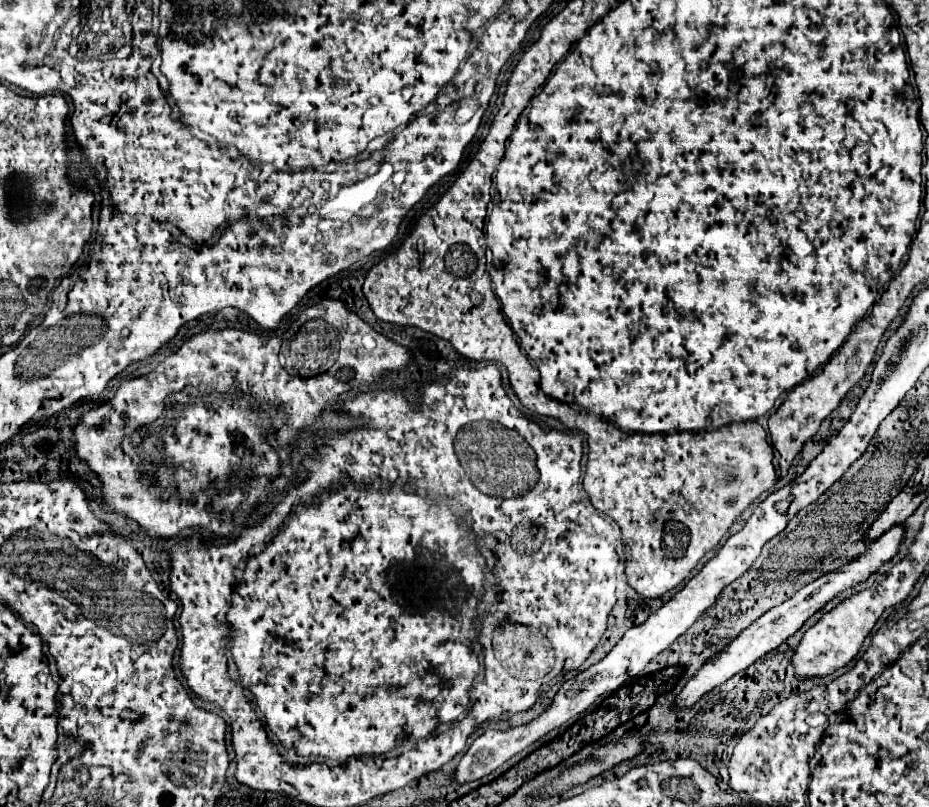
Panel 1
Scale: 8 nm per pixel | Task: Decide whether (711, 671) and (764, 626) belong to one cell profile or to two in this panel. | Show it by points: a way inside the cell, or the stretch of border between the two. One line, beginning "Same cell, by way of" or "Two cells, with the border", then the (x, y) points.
Same cell, by way of (743, 658)

